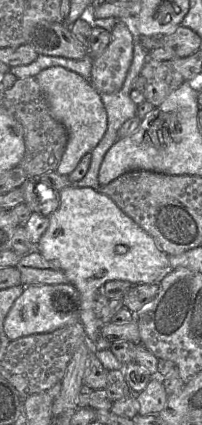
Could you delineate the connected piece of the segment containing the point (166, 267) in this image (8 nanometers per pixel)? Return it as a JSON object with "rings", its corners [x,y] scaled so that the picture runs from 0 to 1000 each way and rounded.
{"rings":[[[347,435],[292,449],[292,468],[292,487],[238,508],[243,532],[163,591],[183,588],[223,609],[277,619],[386,685],[421,807],[441,828],[470,831],[465,807],[495,793],[495,769],[515,765],[465,736],[470,689],[550,659],[614,659],[658,671],[787,671],[847,635],[837,602],[535,461],[446,440]]]}

